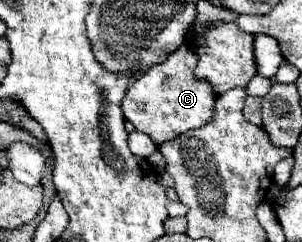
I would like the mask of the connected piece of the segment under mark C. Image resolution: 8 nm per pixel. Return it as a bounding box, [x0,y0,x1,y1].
[121,45,217,173]

